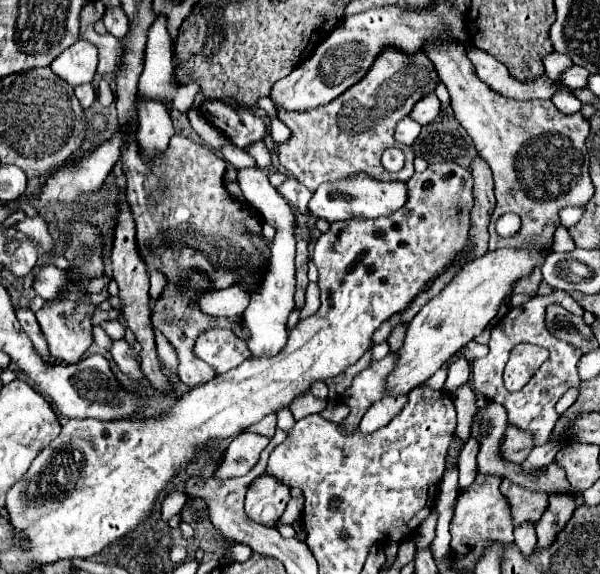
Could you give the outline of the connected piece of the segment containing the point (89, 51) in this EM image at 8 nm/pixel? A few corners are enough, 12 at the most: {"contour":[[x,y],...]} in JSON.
{"contour":[[66,48],[50,68],[70,86],[92,82],[98,48]]}

